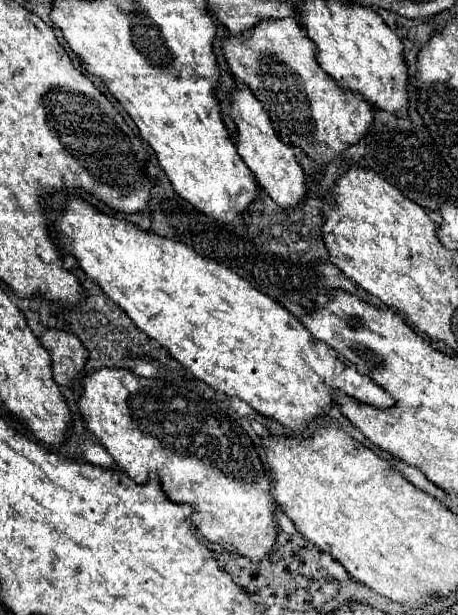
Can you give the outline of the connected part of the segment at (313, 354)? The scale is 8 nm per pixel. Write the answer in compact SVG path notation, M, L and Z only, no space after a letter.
M80 195L68 197L64 209L54 221L54 233L60 245L76 257L80 269L108 299L126 311L140 331L168 349L170 355L196 379L228 397L246 401L258 413L274 417L282 425L300 431L308 421L326 413L328 405L334 405L334 389L378 409L394 405L394 399L384 389L380 389L370 377L358 373L358 369L336 349L314 339L312 333L280 303L254 289L226 265L198 255L188 245L142 231L126 219L100 213Z

